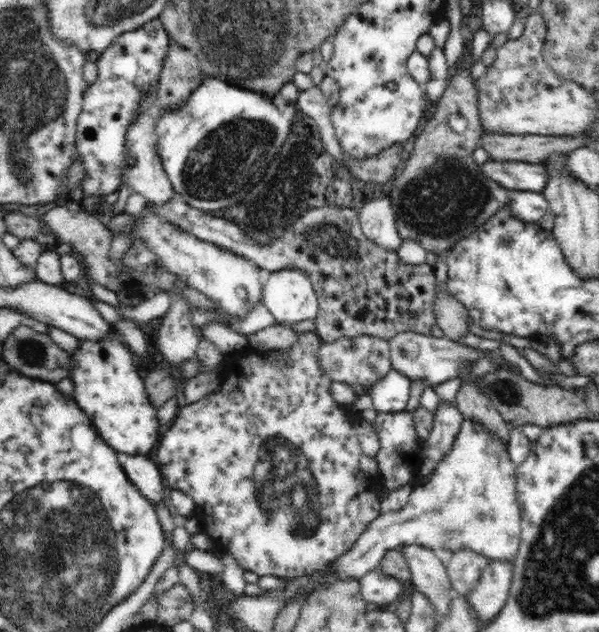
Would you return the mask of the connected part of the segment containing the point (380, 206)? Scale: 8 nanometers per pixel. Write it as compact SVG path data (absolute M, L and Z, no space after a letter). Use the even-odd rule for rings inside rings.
M382 195L382 197L374 197L374 199L368 199L367 201L368 203L366 205L357 207L359 225L362 228L362 233L375 244L378 244L386 250L398 250L403 239L397 230L392 202L385 195Z

